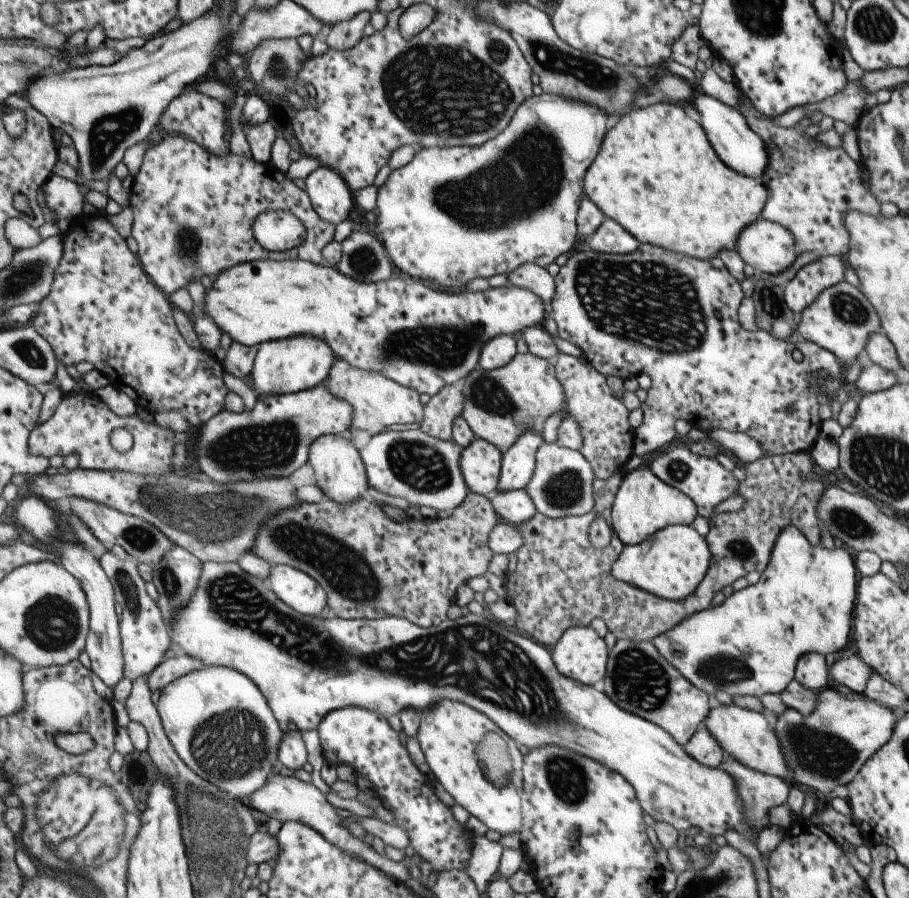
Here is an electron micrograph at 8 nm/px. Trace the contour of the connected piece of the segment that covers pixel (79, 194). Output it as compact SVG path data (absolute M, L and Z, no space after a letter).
M53 175L42 188L46 206L55 216L63 234L71 230L73 218L84 212L85 196L77 183L77 181L71 182L67 178Z

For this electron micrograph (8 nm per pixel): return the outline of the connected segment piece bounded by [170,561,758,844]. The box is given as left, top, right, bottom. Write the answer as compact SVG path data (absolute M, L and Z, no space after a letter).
M206 561L201 566L201 576L199 582L193 590L193 596L187 600L185 608L179 610L173 616L173 622L170 624L173 628L173 644L177 644L187 656L197 658L203 667L205 666L225 666L226 668L233 668L237 672L241 672L243 676L249 676L249 680L253 680L253 684L261 690L261 694L267 705L270 707L273 718L277 720L277 724L285 732L290 727L296 729L298 732L305 730L317 729L321 718L339 708L345 706L355 706L375 712L383 717L390 715L398 715L404 708L413 708L413 710L423 710L424 708L431 708L435 704L439 704L441 700L453 700L453 702L461 702L473 710L487 716L491 722L495 722L507 736L511 736L517 744L523 744L529 748L541 748L547 744L555 744L555 746L565 746L577 754L583 754L591 760L597 760L599 764L605 764L609 770L621 774L631 784L637 802L641 806L641 811L645 815L649 815L655 822L663 822L669 824L679 835L681 839L688 836L694 827L700 828L703 832L710 835L711 838L717 835L723 835L727 830L739 832L745 840L751 844L755 844L758 832L755 832L751 826L747 826L745 818L743 818L743 802L737 796L735 782L731 780L731 776L727 774L726 770L719 770L719 768L706 768L699 765L699 762L685 754L683 748L677 745L671 736L665 730L661 730L659 726L655 726L643 718L635 717L633 714L627 714L623 710L619 710L615 704L602 692L597 692L591 685L580 684L573 680L572 677L562 676L553 665L551 654L547 651L545 646L538 644L529 638L527 635L521 636L517 632L511 632L509 628L503 623L491 618L485 611L481 614L467 614L454 620L443 620L437 626L429 626L428 628L420 628L415 624L411 624L405 618L389 616L379 619L339 619L332 614L323 614L318 616L301 616L297 612L293 612L287 604L283 604L281 600L277 602L275 594L271 590L267 590L263 586L262 580L245 574L236 562L231 563L215 563Z

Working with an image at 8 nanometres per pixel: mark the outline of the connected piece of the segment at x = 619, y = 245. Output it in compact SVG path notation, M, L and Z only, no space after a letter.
M606 218L589 238L589 248L594 252L633 252L637 250L637 240L629 236L617 222Z

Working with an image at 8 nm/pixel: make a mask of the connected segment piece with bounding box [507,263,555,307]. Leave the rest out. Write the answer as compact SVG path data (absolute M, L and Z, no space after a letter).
M521 264L519 268L507 274L507 281L508 285L531 290L533 296L537 296L546 307L553 299L554 278L549 276L546 268L537 264Z

